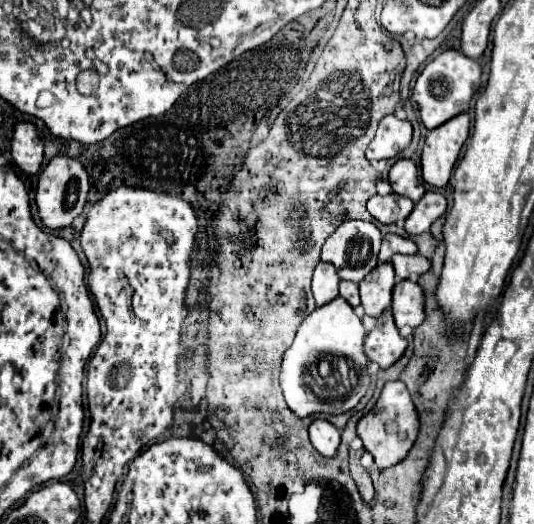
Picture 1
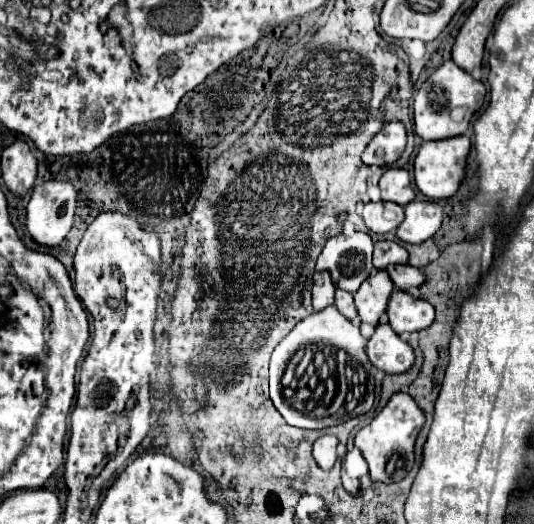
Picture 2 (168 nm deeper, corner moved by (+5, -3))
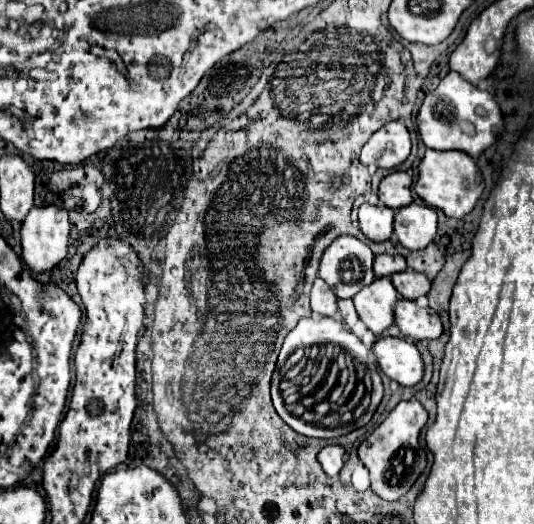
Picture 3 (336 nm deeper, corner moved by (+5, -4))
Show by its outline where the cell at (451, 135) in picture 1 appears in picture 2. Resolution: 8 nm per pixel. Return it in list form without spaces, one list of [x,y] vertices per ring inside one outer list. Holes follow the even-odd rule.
[[[462,135],[462,137],[452,137],[446,141],[430,141],[430,143],[422,143],[416,161],[414,161],[414,179],[416,179],[416,187],[430,197],[432,201],[440,201],[440,199],[450,199],[458,193],[460,183],[466,175],[466,159],[470,153],[470,137]]]

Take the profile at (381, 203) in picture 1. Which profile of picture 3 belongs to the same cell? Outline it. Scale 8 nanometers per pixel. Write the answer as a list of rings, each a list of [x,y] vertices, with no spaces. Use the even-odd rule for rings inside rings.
[[[362,204],[358,210],[358,220],[360,220],[360,230],[364,232],[364,236],[374,242],[384,242],[392,236],[394,210],[388,206]]]

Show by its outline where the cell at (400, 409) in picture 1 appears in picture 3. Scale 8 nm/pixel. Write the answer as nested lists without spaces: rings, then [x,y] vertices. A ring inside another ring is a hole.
[[[418,400],[400,402],[386,420],[358,446],[358,456],[370,470],[372,490],[384,500],[398,500],[404,496],[426,466],[426,452],[418,444],[420,430],[426,426],[428,412]]]

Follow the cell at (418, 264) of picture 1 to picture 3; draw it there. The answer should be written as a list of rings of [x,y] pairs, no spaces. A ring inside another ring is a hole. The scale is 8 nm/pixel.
[[[404,270],[404,272],[392,274],[390,278],[392,278],[392,284],[396,286],[398,294],[406,300],[416,300],[418,296],[424,296],[430,290],[430,278],[426,278],[426,274]]]

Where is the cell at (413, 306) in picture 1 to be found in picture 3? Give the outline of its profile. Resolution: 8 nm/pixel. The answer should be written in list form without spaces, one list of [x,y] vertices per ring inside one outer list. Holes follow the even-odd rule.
[[[404,298],[396,302],[394,324],[400,328],[402,336],[414,340],[432,340],[442,334],[440,316],[432,308],[418,308],[416,302]]]

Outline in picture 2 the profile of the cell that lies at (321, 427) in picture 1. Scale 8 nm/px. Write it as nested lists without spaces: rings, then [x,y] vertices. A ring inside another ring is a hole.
[[[324,435],[324,437],[316,439],[316,443],[314,443],[314,459],[324,471],[330,471],[334,467],[336,459],[338,459],[336,447],[338,447],[338,439],[334,435]]]

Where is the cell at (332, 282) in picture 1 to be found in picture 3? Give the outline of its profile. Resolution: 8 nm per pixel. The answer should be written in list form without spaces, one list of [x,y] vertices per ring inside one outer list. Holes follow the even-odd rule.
[[[322,278],[314,280],[310,302],[312,302],[312,312],[316,316],[336,316],[338,314],[336,294],[332,292],[332,288]]]

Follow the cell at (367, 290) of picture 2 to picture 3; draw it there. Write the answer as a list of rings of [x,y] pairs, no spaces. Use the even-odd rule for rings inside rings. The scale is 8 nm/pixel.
[[[376,278],[370,286],[364,286],[354,298],[360,320],[380,336],[390,324],[394,324],[394,304],[398,292],[390,278]]]

